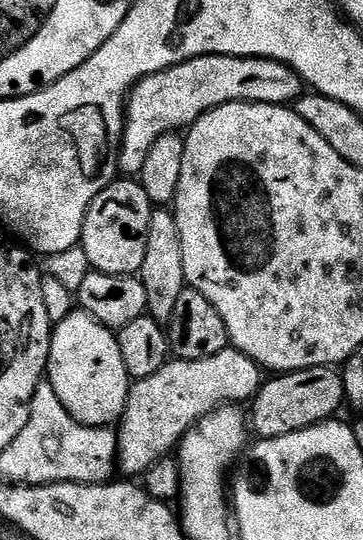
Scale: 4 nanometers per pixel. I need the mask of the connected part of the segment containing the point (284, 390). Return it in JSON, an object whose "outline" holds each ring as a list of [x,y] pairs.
{"outline":[[[314,366],[313,368],[305,368],[297,372],[289,372],[288,374],[275,374],[268,377],[266,381],[260,385],[259,391],[255,393],[253,401],[250,403],[249,409],[249,426],[252,431],[259,433],[260,439],[276,438],[277,436],[285,436],[292,434],[298,430],[307,430],[311,426],[317,426],[321,422],[325,422],[336,417],[335,414],[339,410],[339,405],[344,405],[345,395],[343,392],[343,375],[338,369],[330,366]]]}

